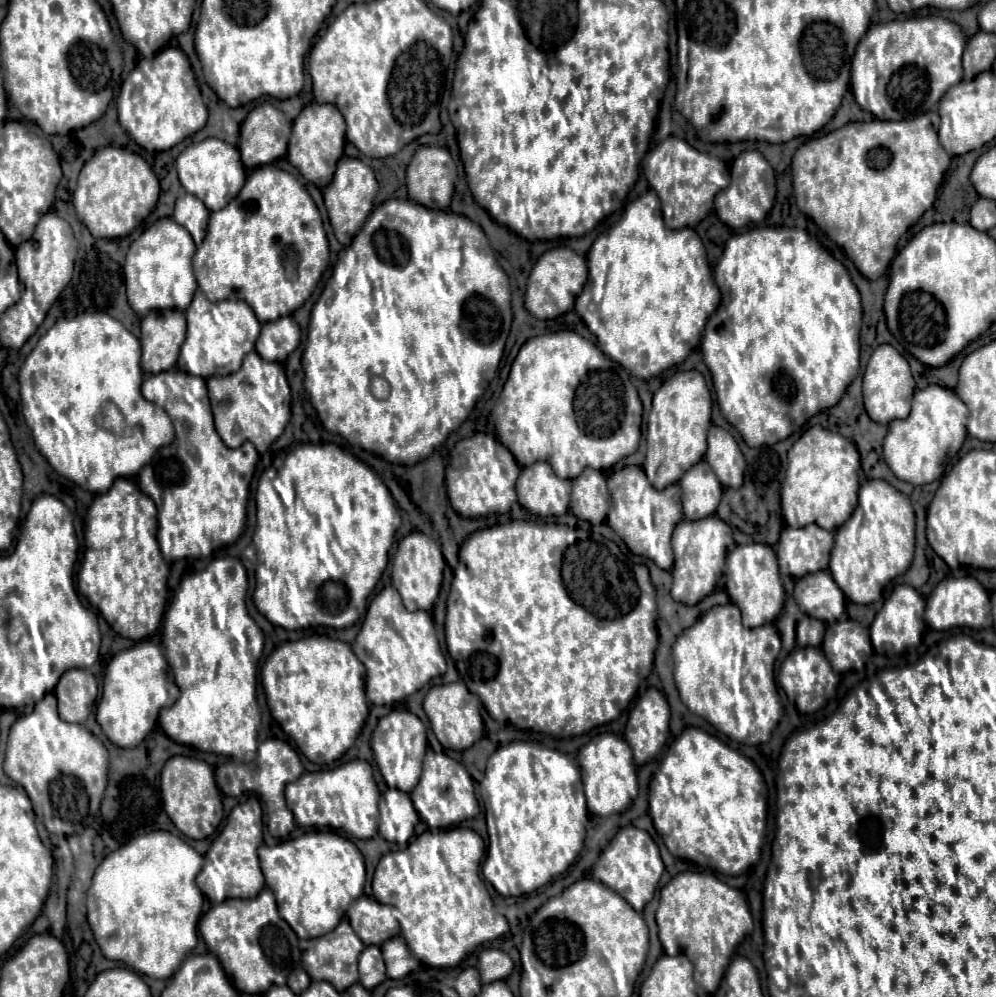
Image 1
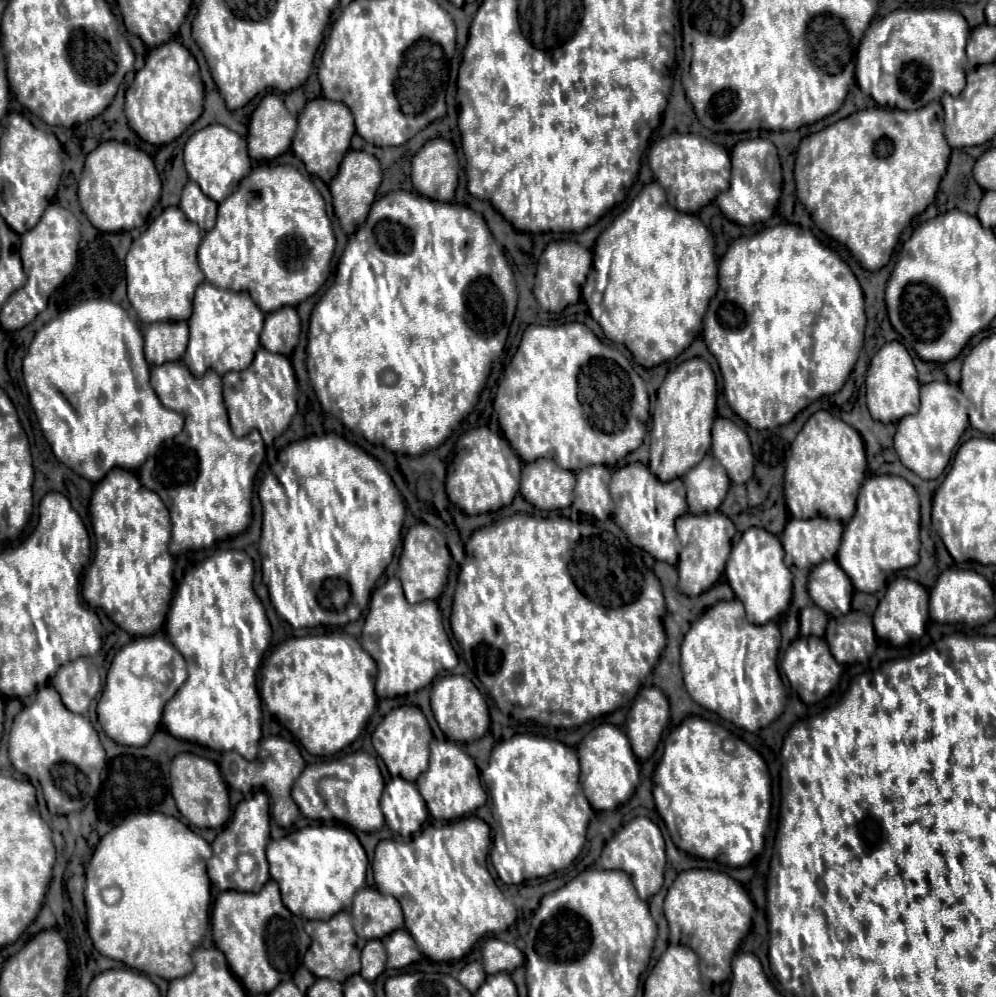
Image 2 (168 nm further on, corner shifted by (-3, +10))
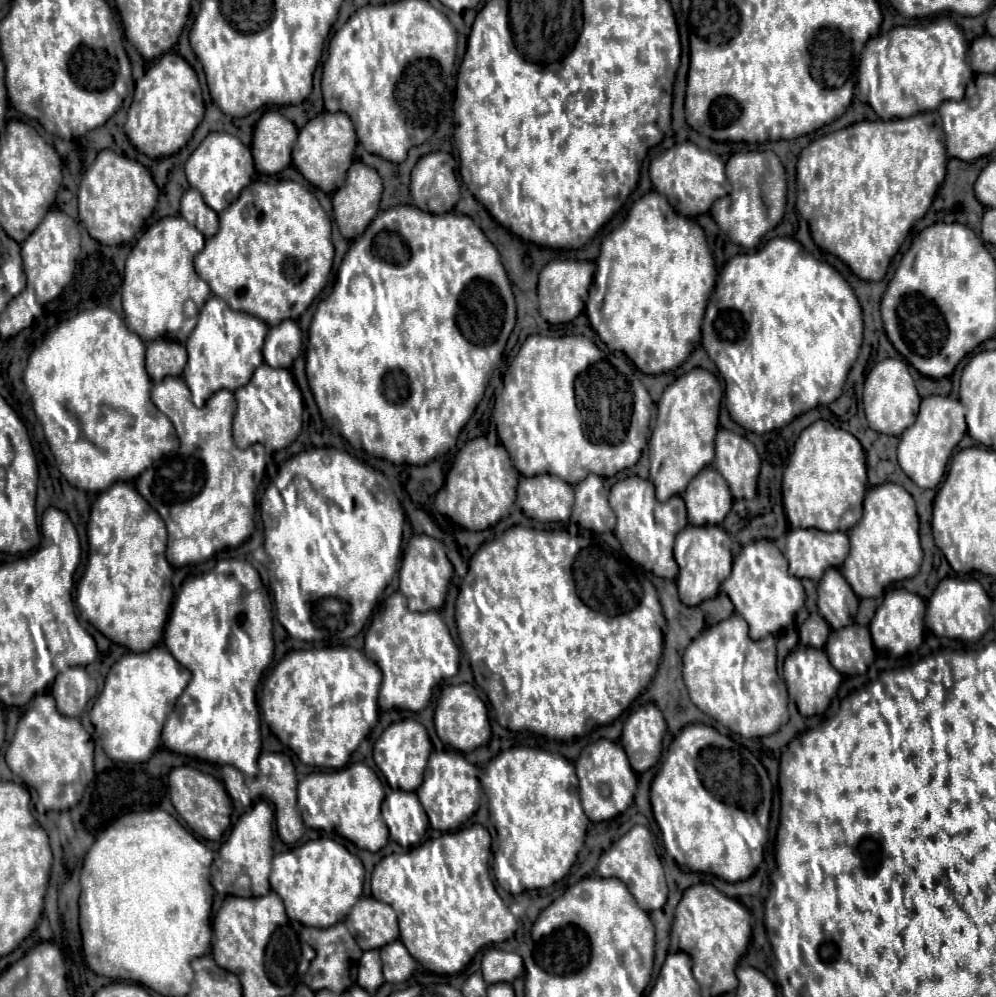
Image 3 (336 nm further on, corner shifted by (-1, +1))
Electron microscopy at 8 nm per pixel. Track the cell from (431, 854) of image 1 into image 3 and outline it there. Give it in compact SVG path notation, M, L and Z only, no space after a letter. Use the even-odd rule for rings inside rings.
M470 825L454 833L442 833L438 839L428 839L404 853L384 857L372 871L372 896L392 905L400 923L400 941L410 955L428 971L438 975L456 975L462 971L478 949L490 943L502 943L516 933L516 919L494 889L488 871L490 833L484 825Z

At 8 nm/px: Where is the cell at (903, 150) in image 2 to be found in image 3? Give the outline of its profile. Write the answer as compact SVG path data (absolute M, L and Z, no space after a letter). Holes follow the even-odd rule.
M936 111L918 113L908 119L860 121L828 133L802 149L796 177L796 209L808 221L814 243L842 259L864 281L880 281L888 265L918 219L924 217L946 175L946 147L942 121Z

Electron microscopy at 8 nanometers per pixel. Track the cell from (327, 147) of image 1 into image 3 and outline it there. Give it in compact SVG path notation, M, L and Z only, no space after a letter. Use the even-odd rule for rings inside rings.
M324 111L314 119L310 119L300 129L292 153L292 163L298 167L298 171L304 175L306 181L310 181L314 187L330 195L344 183L346 171L354 161L354 149L356 149L356 131L350 117L346 117L346 113Z

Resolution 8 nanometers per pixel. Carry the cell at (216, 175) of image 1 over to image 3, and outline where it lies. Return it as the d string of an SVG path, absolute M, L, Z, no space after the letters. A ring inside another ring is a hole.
M216 131L210 133L198 149L188 157L186 161L186 179L192 189L198 189L206 201L216 213L232 205L244 187L248 187L254 179L254 161L250 147L246 147L238 137L226 133L226 131Z

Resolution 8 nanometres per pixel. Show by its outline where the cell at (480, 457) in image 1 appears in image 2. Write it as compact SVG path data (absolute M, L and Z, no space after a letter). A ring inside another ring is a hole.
M484 426L460 436L456 444L456 458L450 464L446 476L446 494L450 502L466 514L496 512L512 504L520 486L521 470L522 460L510 448L508 440Z

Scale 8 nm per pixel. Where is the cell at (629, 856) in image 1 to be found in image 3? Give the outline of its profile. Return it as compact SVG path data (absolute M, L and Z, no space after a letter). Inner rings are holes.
M644 825L632 827L620 841L616 841L609 850L604 852L598 861L596 875L618 877L630 889L630 893L636 897L638 905L644 911L660 909L666 903L668 887L666 887L666 879L664 879L664 869L662 869L662 863L660 863L656 851L654 851L652 835Z

